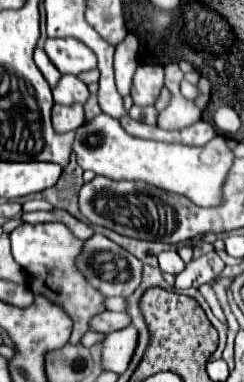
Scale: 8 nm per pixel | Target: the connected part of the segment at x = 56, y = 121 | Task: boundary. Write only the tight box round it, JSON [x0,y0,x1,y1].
[52,104,84,134]

